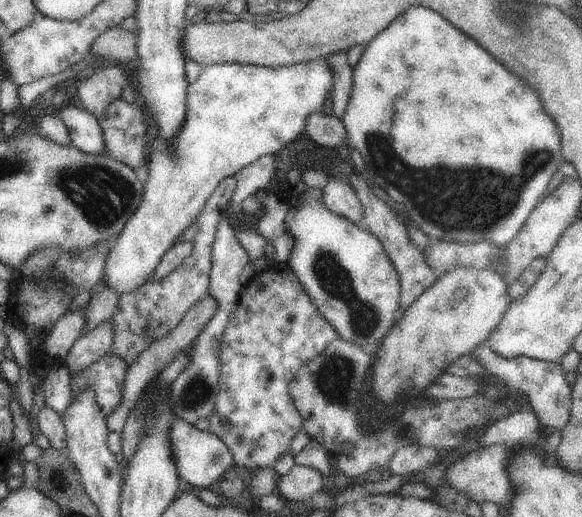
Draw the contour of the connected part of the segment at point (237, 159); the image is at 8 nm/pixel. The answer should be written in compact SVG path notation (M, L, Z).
M330 56L280 68L218 63L200 69L198 78L187 86L185 117L180 130L171 139L156 135L150 144L149 174L144 183L143 199L107 254L102 278L106 288L112 288L121 297L148 283L162 257L195 224L206 201L224 178L236 176L248 163L264 155L275 154L305 132L308 115L329 107L332 100L333 80L326 63Z

